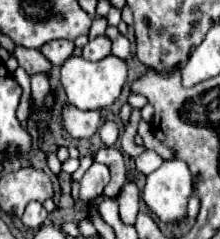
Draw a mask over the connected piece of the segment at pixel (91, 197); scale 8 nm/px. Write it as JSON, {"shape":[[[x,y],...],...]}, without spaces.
{"shape":[[[92,163],[92,167],[84,173],[82,177],[82,189],[80,189],[80,199],[88,205],[92,205],[96,199],[102,197],[104,187],[110,181],[110,169],[102,163]]]}

